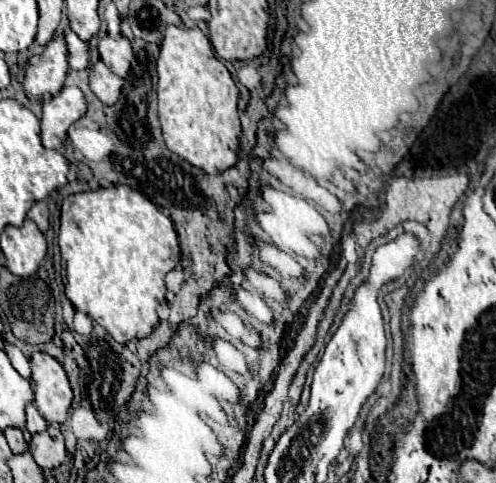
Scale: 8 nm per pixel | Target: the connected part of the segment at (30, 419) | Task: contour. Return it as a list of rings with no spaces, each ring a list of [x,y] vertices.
[[[27,404],[25,414],[27,414],[27,424],[25,424],[25,430],[29,430],[31,434],[43,432],[43,430],[47,428],[47,422],[41,418],[41,414],[39,414],[39,412],[37,412],[37,408],[35,408],[35,404]]]

